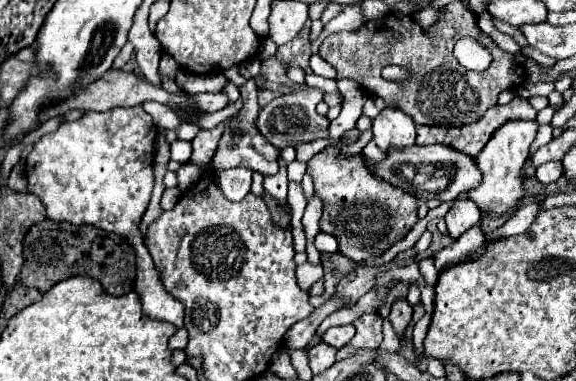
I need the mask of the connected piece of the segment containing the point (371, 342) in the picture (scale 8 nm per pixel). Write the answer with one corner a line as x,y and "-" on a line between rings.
375,313
375,315
361,315
361,317
353,323
353,325
357,327
357,335
353,337
353,341
351,341
347,347
339,349
337,359
349,357
349,355
351,355
355,349
359,349
359,347
365,347
365,349
375,349
375,347
379,347
381,341
383,341
381,323
383,323
383,319
381,319
377,313

